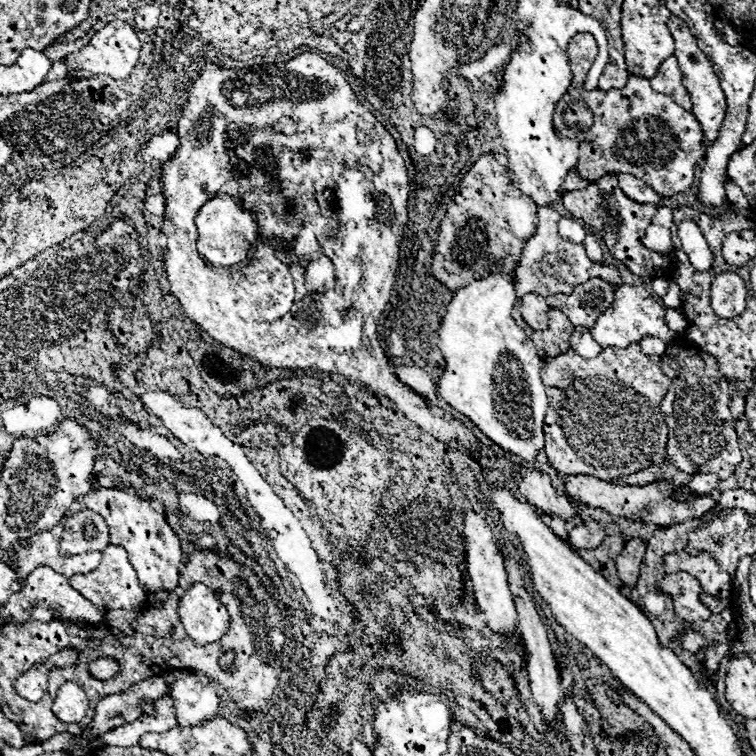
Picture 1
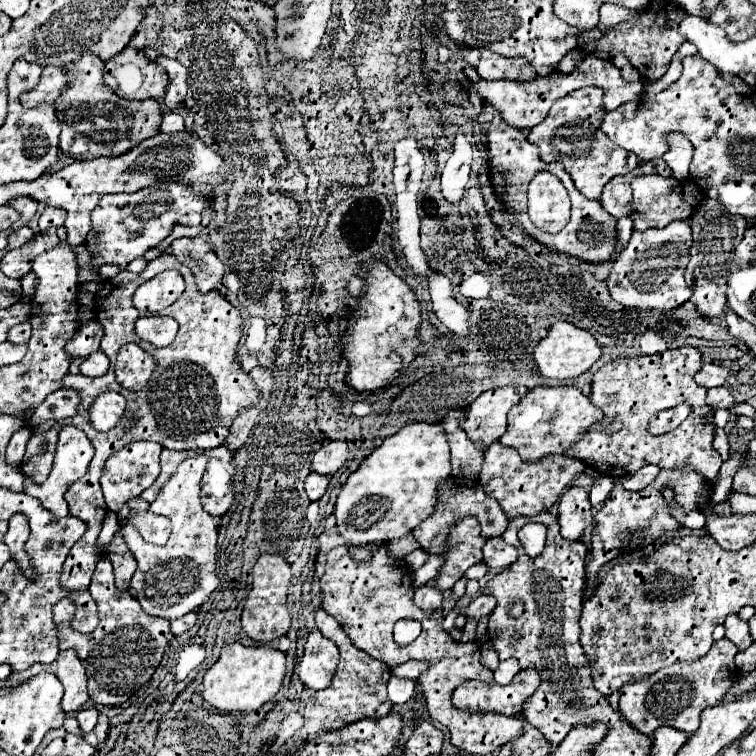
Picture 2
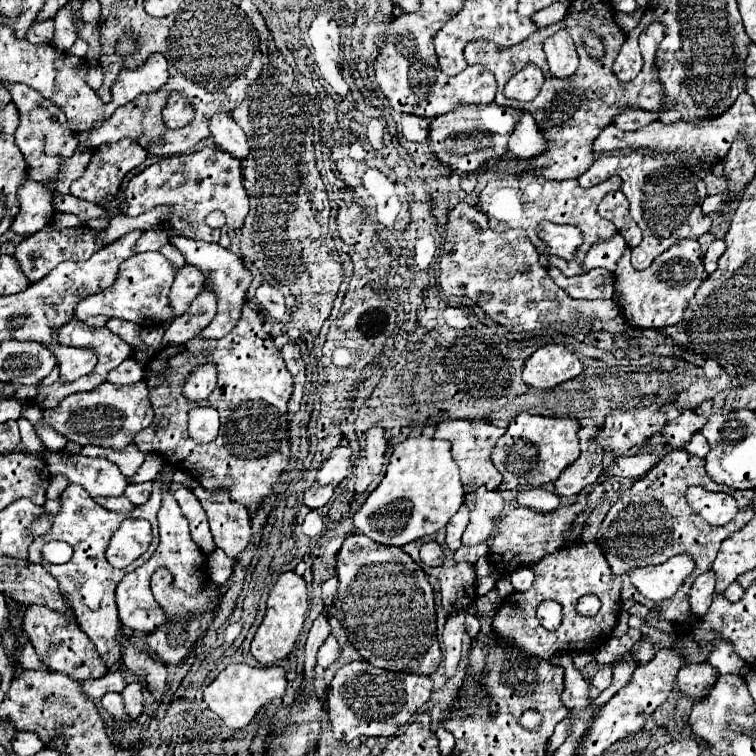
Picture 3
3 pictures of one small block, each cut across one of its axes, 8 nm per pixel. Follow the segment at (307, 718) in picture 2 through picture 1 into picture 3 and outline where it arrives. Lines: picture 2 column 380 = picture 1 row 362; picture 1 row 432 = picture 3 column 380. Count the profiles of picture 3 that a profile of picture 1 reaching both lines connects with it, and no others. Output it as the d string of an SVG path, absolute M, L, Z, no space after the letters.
M350 662L342 666L328 690L328 716L338 740L350 742L358 736L394 736L428 702L432 680L428 676L404 674L370 666L368 662Z

